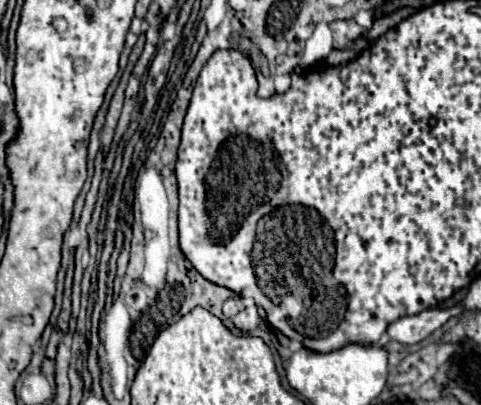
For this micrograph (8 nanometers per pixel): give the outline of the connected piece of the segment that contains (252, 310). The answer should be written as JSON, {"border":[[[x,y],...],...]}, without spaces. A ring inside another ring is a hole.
{"border":[[[246,305],[238,315],[232,317],[234,325],[242,331],[252,331],[254,327],[258,327],[258,321],[260,321],[260,315],[258,315],[258,309],[256,305]]]}

